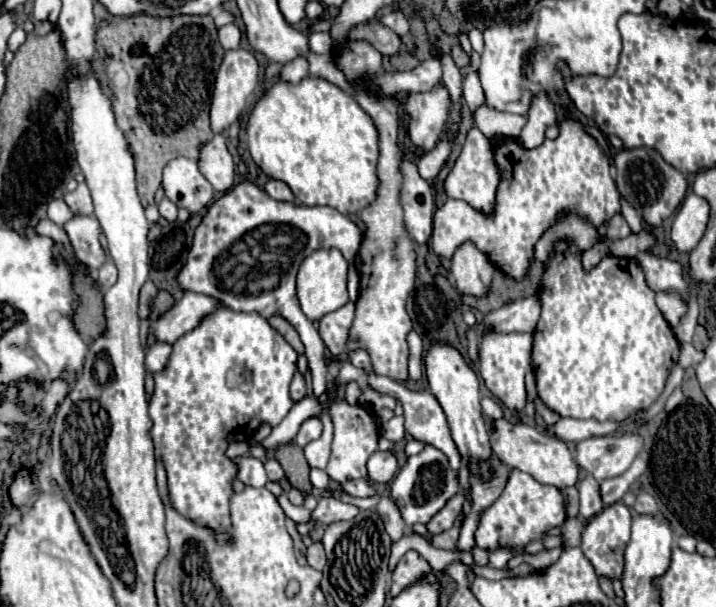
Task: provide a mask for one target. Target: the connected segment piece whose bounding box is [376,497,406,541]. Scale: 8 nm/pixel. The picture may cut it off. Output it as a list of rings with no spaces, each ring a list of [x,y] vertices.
[[[382,497],[380,503],[378,503],[378,507],[376,507],[376,511],[380,513],[380,517],[384,521],[384,527],[386,527],[386,533],[390,535],[390,539],[398,541],[404,535],[406,523],[404,523],[404,519],[402,519],[400,509],[396,507],[396,503],[392,499],[388,499],[388,497]]]

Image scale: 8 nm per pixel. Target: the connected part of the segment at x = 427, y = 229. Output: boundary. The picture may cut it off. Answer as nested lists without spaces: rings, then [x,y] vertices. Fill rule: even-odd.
[[[404,159],[402,173],[402,207],[406,229],[416,243],[428,243],[432,235],[432,215],[436,211],[432,183],[418,175],[418,167],[410,159]]]

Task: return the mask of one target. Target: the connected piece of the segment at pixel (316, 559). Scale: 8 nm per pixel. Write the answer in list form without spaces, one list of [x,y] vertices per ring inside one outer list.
[[[312,543],[312,545],[308,547],[306,557],[308,557],[308,565],[320,571],[320,569],[324,567],[324,563],[326,563],[326,555],[324,555],[324,547],[322,547],[322,543]]]

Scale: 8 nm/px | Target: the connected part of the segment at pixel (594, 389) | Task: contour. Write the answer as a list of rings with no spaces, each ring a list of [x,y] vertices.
[[[556,247],[556,259],[552,259],[552,263],[546,263],[546,273],[542,279],[542,315],[538,321],[538,327],[534,331],[534,349],[532,349],[532,363],[534,363],[534,373],[536,373],[536,387],[538,387],[538,397],[552,409],[556,411],[560,417],[574,417],[574,419],[600,419],[600,421],[608,421],[608,419],[626,419],[628,415],[650,407],[664,391],[666,379],[670,369],[676,365],[678,361],[678,353],[680,353],[680,343],[674,337],[670,325],[664,321],[662,313],[658,311],[656,303],[654,303],[654,291],[646,285],[644,273],[642,269],[636,265],[636,261],[632,259],[618,259],[618,257],[606,257],[600,261],[600,265],[596,265],[592,271],[584,271],[582,263],[580,263],[580,253],[572,251],[566,253],[568,247]]]

